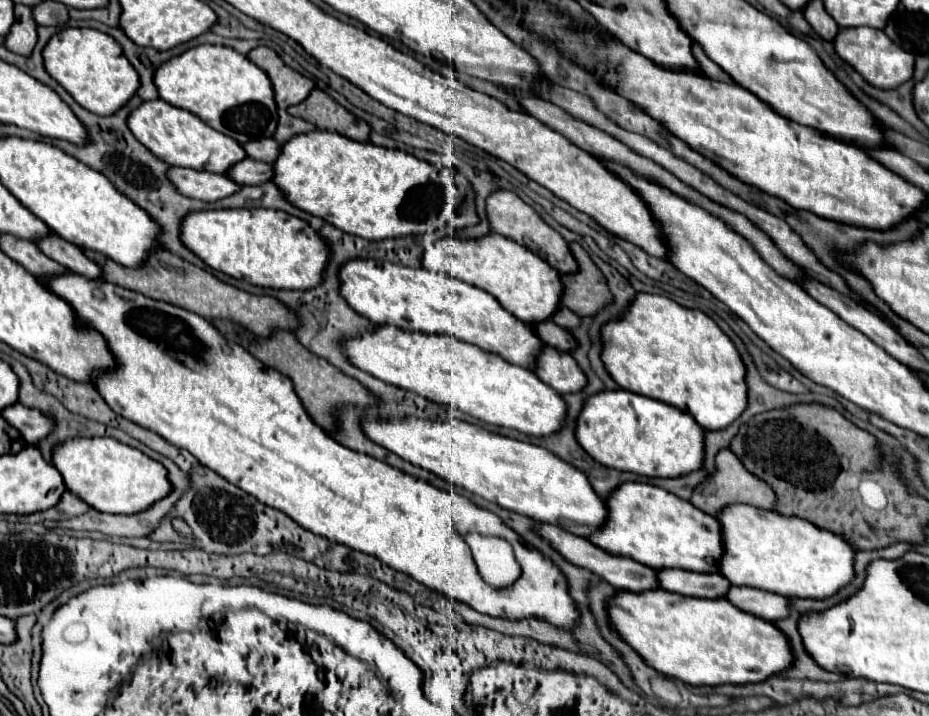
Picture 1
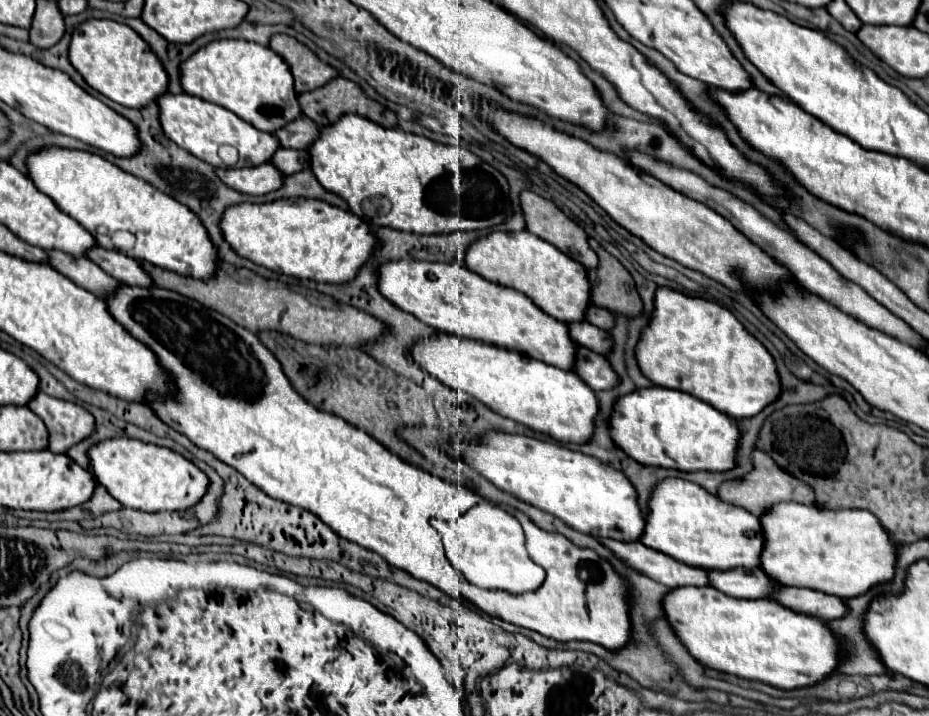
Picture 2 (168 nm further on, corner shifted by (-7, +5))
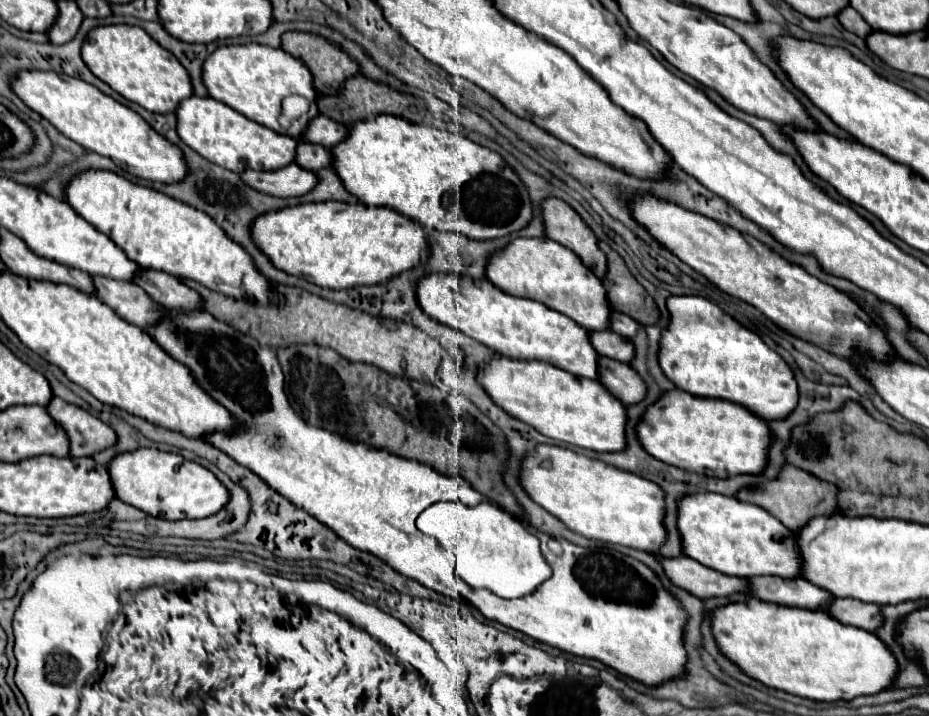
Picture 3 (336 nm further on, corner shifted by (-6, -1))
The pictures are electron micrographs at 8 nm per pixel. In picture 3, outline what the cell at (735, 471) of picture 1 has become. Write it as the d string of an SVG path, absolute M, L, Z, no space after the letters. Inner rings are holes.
M790 464L782 468L780 476L774 482L768 482L764 486L756 486L756 488L744 488L742 492L738 492L736 498L762 506L772 516L780 518L780 522L784 522L784 526L794 532L798 532L802 526L806 526L808 520L812 520L816 516L830 516L838 508L838 490L836 490L836 486L832 486L832 482L824 482L824 480L816 478L814 474L808 474L806 470L800 470Z

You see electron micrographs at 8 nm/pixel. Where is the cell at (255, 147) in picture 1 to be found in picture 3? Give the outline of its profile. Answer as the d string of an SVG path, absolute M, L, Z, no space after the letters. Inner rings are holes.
M320 114L308 124L308 132L304 132L302 140L332 148L332 146L340 144L346 136L348 136L348 126L344 126L344 130L342 130L342 124L334 122L332 118L324 118L324 114Z

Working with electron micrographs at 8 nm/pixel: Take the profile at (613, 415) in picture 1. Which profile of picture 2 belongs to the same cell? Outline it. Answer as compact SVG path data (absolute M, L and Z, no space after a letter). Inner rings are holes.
M659 386L635 390L617 398L609 418L609 436L615 446L643 466L675 468L683 472L725 472L735 466L737 424L709 404L679 390Z

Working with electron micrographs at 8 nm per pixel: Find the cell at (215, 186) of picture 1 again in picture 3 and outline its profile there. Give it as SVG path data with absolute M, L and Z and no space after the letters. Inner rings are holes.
M294 162L284 166L284 168L270 170L270 172L246 170L246 172L242 172L242 180L248 186L252 186L252 188L256 188L260 192L278 196L278 198L304 196L318 184L316 172L304 170L304 168L296 166Z

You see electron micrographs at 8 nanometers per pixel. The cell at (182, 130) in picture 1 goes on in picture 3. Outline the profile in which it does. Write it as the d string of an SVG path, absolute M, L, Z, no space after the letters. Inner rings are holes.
M190 96L186 98L178 110L178 134L180 138L192 146L198 154L202 154L206 160L224 166L234 172L244 170L276 170L284 168L296 158L296 146L298 142L292 136L278 134L262 124L256 124L254 120L248 120L234 108L214 100L214 98L200 98Z

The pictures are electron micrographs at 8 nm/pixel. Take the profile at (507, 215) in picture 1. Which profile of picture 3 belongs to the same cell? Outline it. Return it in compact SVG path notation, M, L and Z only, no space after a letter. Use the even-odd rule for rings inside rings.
M546 198L542 204L542 214L546 236L576 252L586 268L590 268L598 278L604 278L606 256L602 250L598 254L598 238L580 214L560 198Z

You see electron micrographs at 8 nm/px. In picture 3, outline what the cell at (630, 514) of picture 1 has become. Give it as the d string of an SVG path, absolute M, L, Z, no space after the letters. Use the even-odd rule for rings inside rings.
M692 494L680 500L678 528L682 534L684 554L722 574L740 578L798 578L802 574L796 534L756 504L740 502L724 494Z

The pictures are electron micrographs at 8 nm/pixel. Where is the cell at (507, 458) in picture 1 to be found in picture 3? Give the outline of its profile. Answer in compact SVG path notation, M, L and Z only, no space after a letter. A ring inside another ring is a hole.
M538 446L522 464L520 480L530 498L562 520L570 530L592 540L630 546L652 554L658 554L666 542L666 494L656 482L560 446Z

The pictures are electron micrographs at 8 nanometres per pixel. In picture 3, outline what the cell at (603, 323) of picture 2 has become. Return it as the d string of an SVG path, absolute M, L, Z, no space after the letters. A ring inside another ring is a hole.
M612 312L612 318L610 318L610 330L612 332L618 332L626 338L634 338L638 328L642 328L640 324L636 324L632 318L628 318L626 314L620 314L620 312Z

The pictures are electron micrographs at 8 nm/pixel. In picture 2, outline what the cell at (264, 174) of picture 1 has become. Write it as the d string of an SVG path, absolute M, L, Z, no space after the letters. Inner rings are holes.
M279 148L269 162L273 166L281 168L281 172L285 172L285 176L289 176L289 174L301 172L303 168L309 168L309 154L303 152L303 150L285 150L285 148Z

